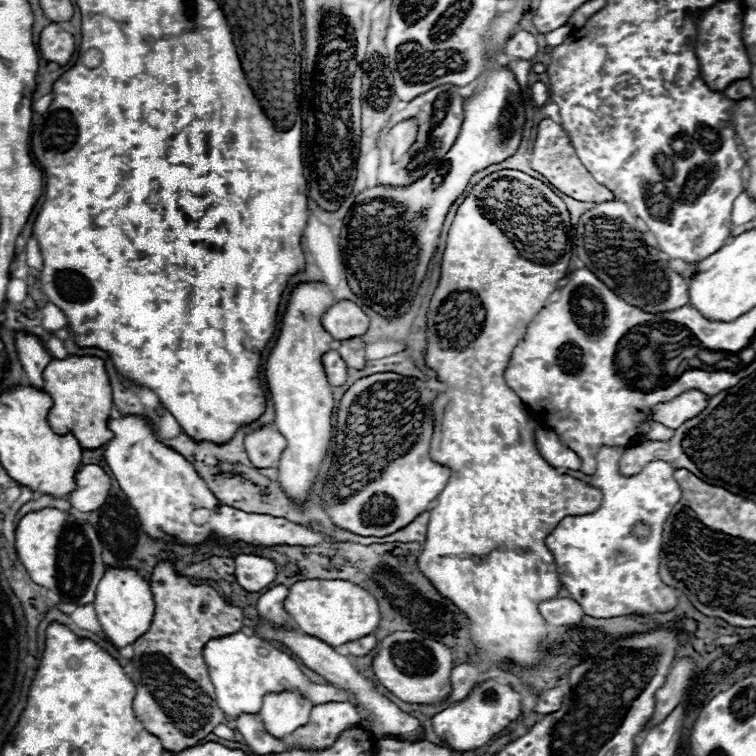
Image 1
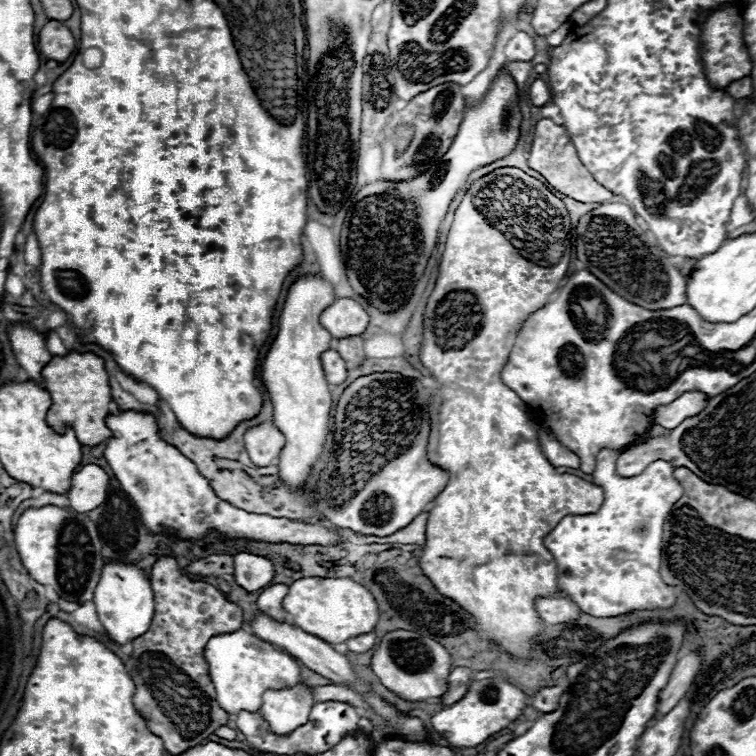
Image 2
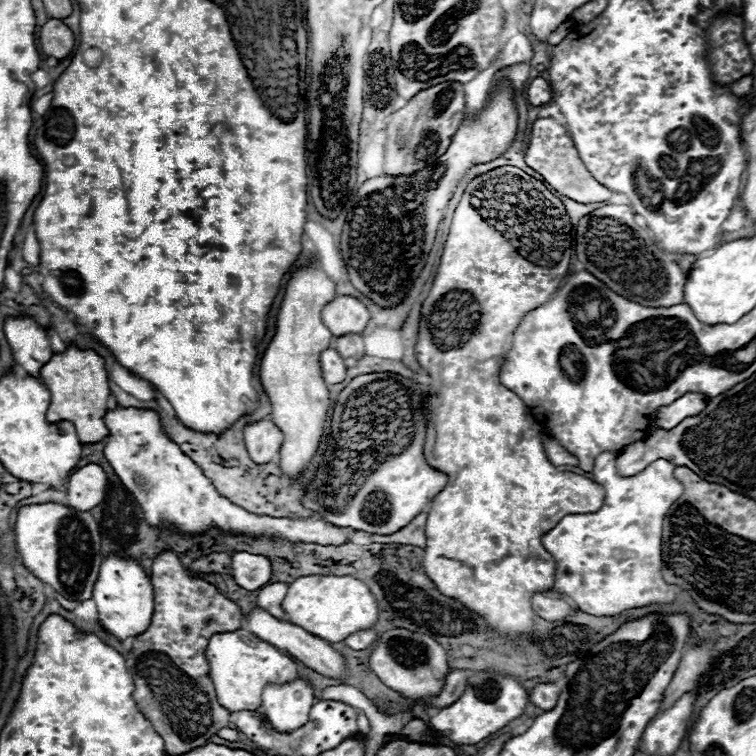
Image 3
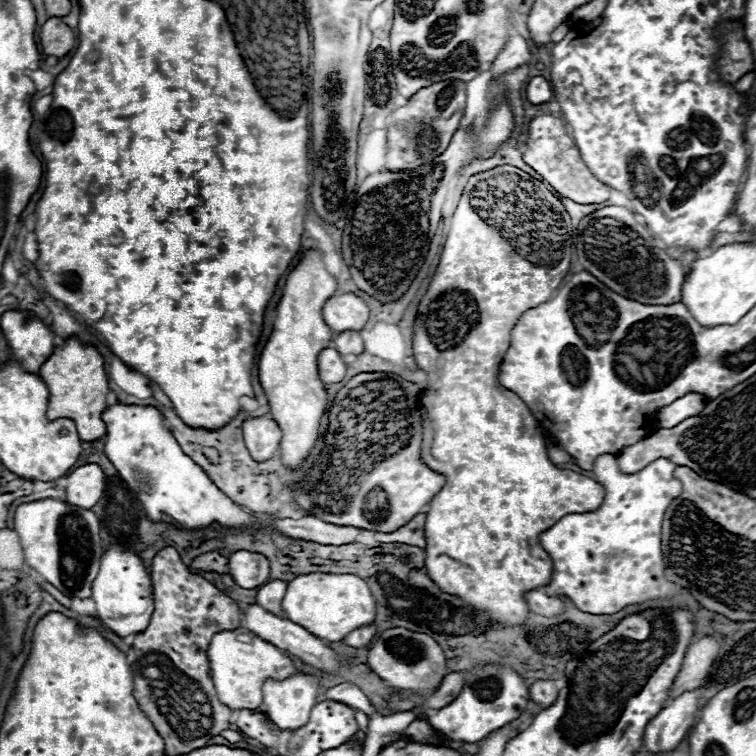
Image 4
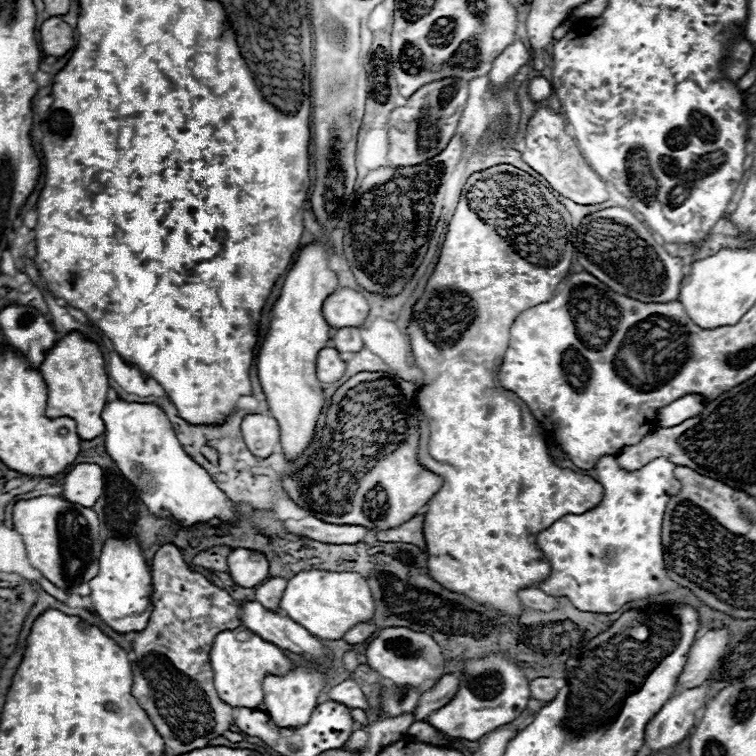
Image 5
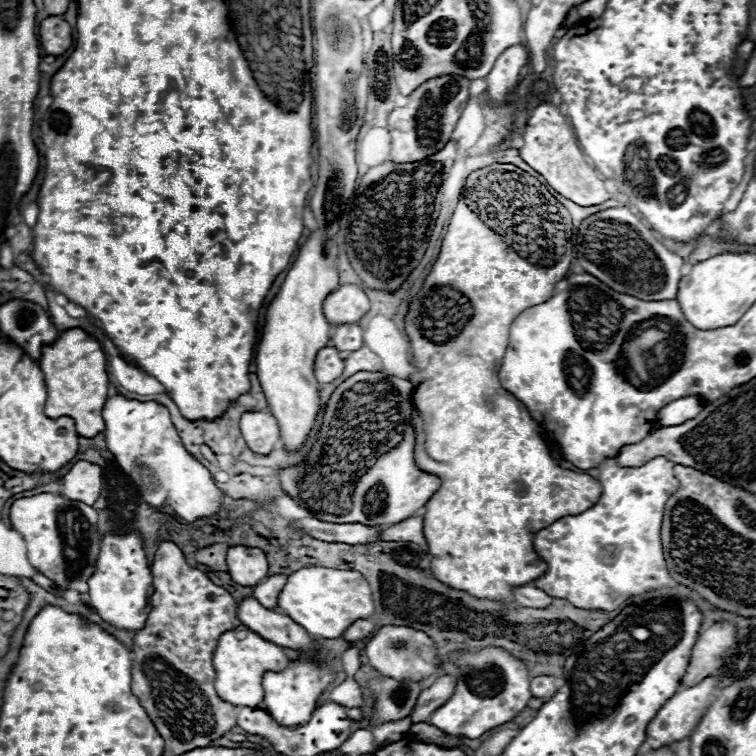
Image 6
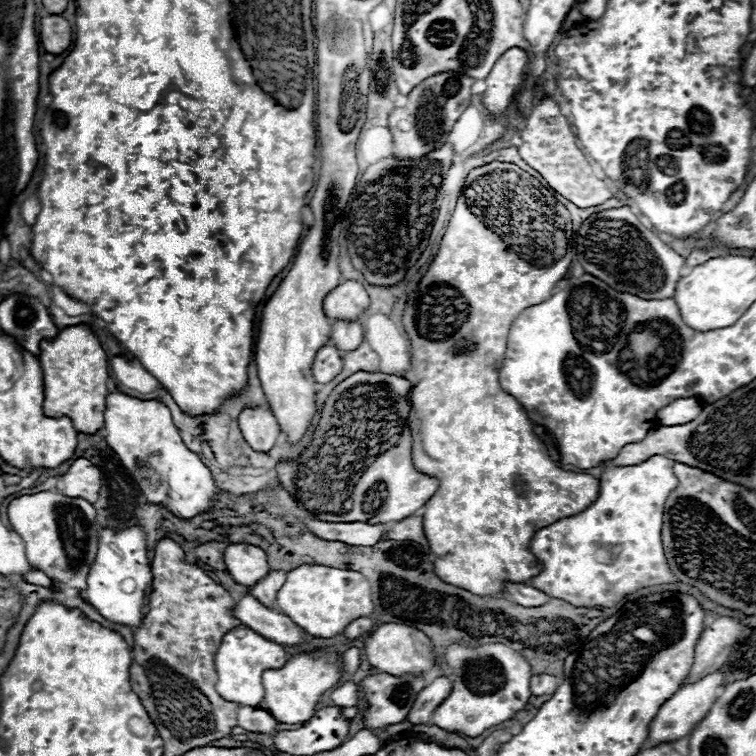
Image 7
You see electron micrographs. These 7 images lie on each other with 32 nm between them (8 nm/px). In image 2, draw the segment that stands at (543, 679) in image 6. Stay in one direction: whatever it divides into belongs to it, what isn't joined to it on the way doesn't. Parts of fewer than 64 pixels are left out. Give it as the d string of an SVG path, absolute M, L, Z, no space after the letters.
M560 686L540 688L540 690L534 694L534 708L540 710L542 714L554 712L554 708L558 708L560 696L562 696L562 688L560 688Z

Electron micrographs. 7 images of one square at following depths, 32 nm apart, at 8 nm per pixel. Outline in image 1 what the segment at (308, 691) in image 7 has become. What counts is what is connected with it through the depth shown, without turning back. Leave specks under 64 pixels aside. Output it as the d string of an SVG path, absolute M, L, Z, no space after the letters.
M280 692L264 696L264 704L260 708L260 718L264 728L274 738L284 738L292 734L296 728L308 724L312 710L312 702L298 692Z

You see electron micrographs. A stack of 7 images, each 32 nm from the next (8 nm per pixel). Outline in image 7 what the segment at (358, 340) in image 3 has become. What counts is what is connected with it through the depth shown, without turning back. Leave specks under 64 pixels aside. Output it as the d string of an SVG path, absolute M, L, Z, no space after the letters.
M334 322L332 324L332 340L338 350L356 350L362 344L362 326L360 322Z

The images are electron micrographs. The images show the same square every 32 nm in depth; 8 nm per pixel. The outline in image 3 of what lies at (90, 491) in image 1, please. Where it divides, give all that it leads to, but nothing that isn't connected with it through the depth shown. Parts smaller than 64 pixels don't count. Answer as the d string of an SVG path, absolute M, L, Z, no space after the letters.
M86 464L72 472L66 488L68 504L80 512L96 508L106 494L108 476L98 464Z

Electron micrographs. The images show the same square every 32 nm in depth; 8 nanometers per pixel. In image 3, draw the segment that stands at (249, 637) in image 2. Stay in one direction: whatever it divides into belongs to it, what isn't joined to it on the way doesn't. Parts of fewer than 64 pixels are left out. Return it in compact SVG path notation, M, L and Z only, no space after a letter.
M244 628L212 636L206 648L206 660L210 664L210 678L216 688L216 698L228 712L258 710L266 684L286 684L298 678L298 666L292 656L280 652Z

